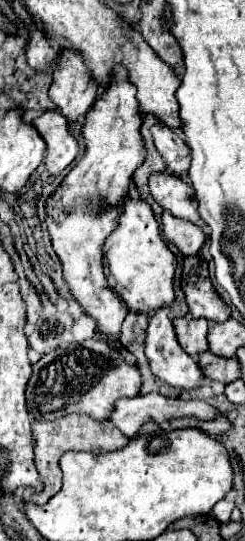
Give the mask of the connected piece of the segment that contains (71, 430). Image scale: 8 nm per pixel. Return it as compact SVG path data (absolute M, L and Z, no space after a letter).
M67 414L61 420L55 422L35 422L33 424L33 446L35 446L35 466L39 470L43 490L33 492L33 488L25 488L23 502L47 502L55 492L59 492L61 486L61 470L59 470L59 458L67 450L117 450L127 444L125 434L121 434L109 420L97 422L85 414Z

